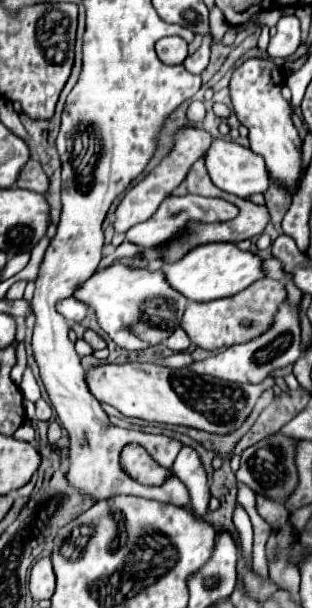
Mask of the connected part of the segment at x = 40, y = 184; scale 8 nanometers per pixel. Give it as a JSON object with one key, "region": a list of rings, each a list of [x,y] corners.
{"region":[[[32,158],[32,160],[28,160],[28,164],[22,168],[16,186],[18,186],[18,188],[32,190],[32,192],[38,192],[38,194],[44,194],[44,192],[48,192],[48,188],[50,188],[50,178],[44,174],[40,162]]]}

